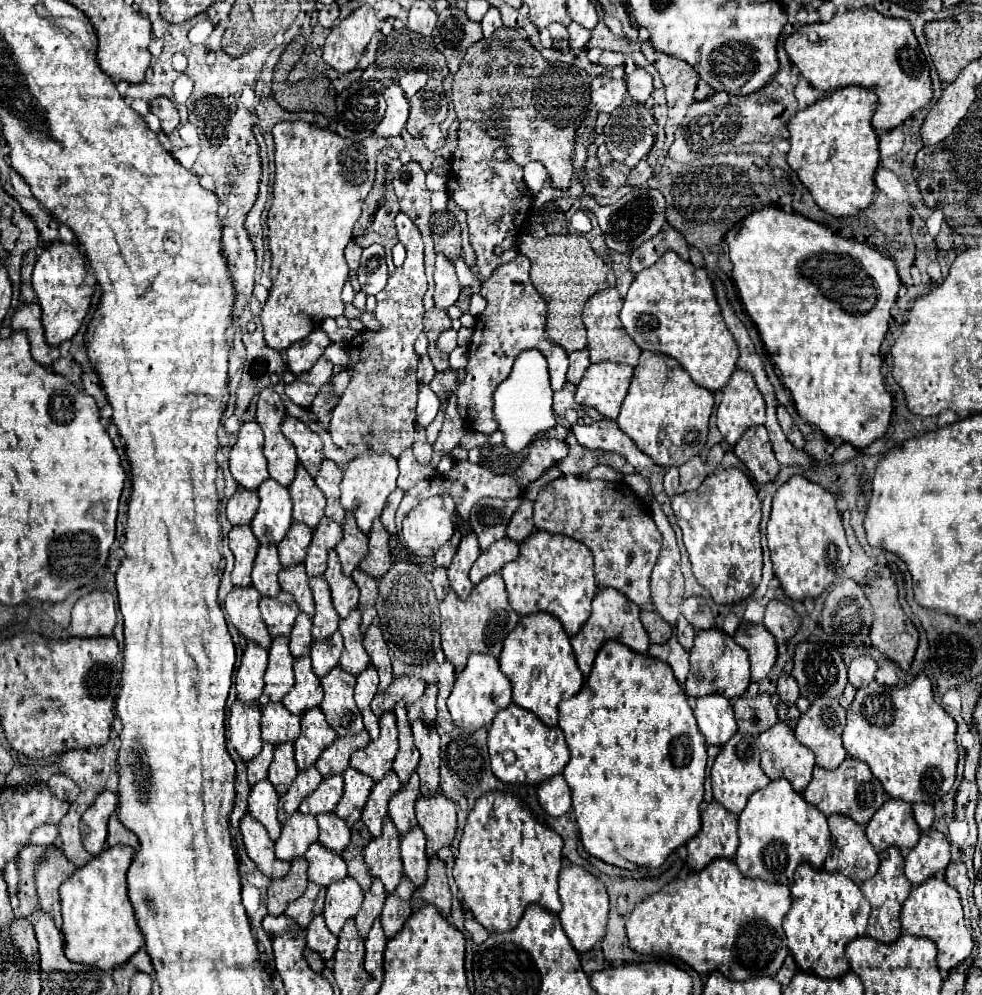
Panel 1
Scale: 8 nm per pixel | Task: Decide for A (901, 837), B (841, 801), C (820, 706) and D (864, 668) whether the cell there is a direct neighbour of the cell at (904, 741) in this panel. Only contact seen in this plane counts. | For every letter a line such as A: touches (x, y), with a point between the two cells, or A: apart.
A: touches (900, 800)
B: touches (872, 773)
C: touches (842, 733)
D: touches (866, 685)

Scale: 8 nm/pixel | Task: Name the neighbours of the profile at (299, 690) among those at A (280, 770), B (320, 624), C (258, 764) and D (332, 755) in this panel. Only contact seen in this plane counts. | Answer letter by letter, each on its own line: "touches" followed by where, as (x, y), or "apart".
A: apart
B: apart
C: apart
D: apart

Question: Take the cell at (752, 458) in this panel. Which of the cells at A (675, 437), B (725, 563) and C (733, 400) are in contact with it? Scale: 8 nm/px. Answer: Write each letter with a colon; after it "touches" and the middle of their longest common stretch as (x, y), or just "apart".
A: apart
B: touches (750, 477)
C: touches (745, 430)

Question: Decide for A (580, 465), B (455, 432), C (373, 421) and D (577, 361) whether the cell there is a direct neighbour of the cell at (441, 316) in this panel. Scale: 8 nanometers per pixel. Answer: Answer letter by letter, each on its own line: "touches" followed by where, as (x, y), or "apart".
A: apart
B: apart
C: touches (423, 320)
D: apart

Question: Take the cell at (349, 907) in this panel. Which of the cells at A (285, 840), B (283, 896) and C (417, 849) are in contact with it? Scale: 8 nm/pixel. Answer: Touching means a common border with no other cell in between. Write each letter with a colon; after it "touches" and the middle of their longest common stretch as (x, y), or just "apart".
A: apart
B: apart
C: apart

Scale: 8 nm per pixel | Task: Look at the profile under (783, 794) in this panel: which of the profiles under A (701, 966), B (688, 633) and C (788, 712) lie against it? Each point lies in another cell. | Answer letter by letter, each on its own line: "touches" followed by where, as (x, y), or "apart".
A: touches (757, 878)
B: apart
C: apart

